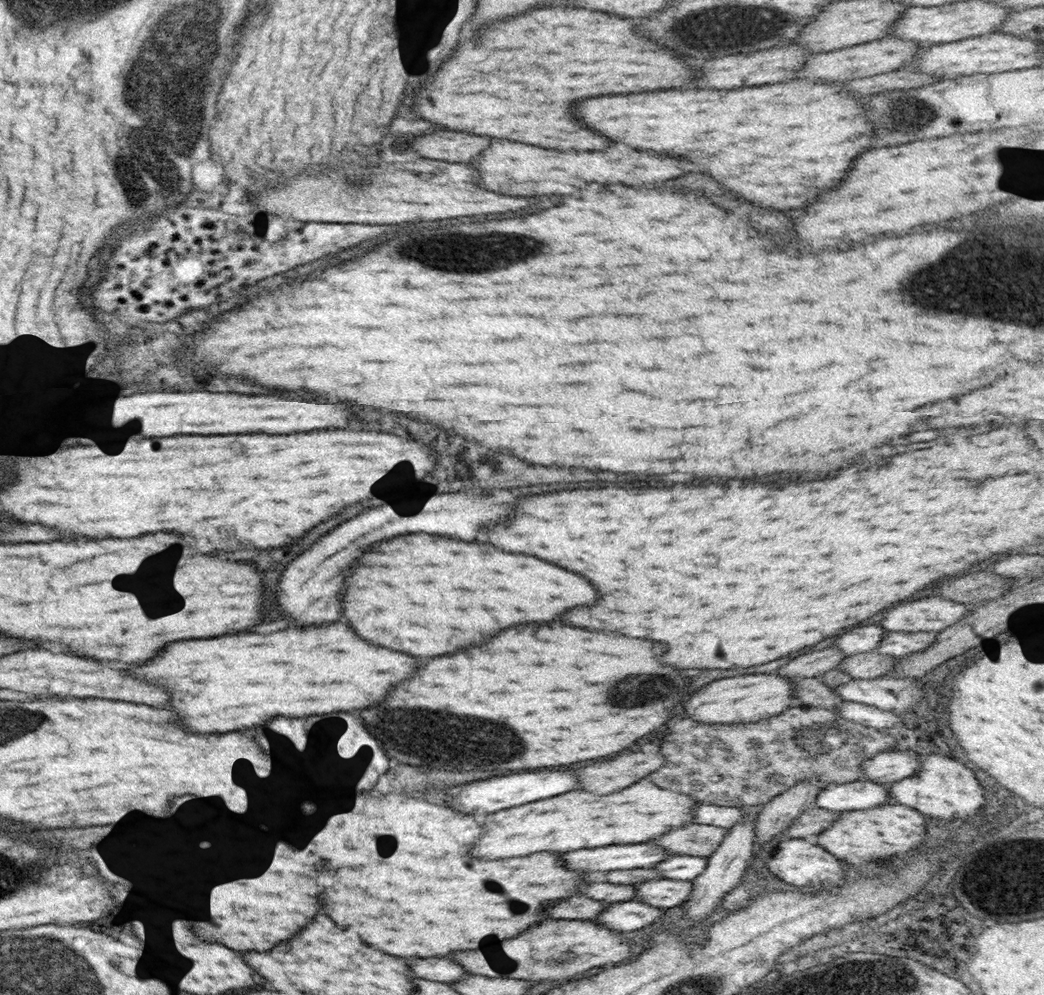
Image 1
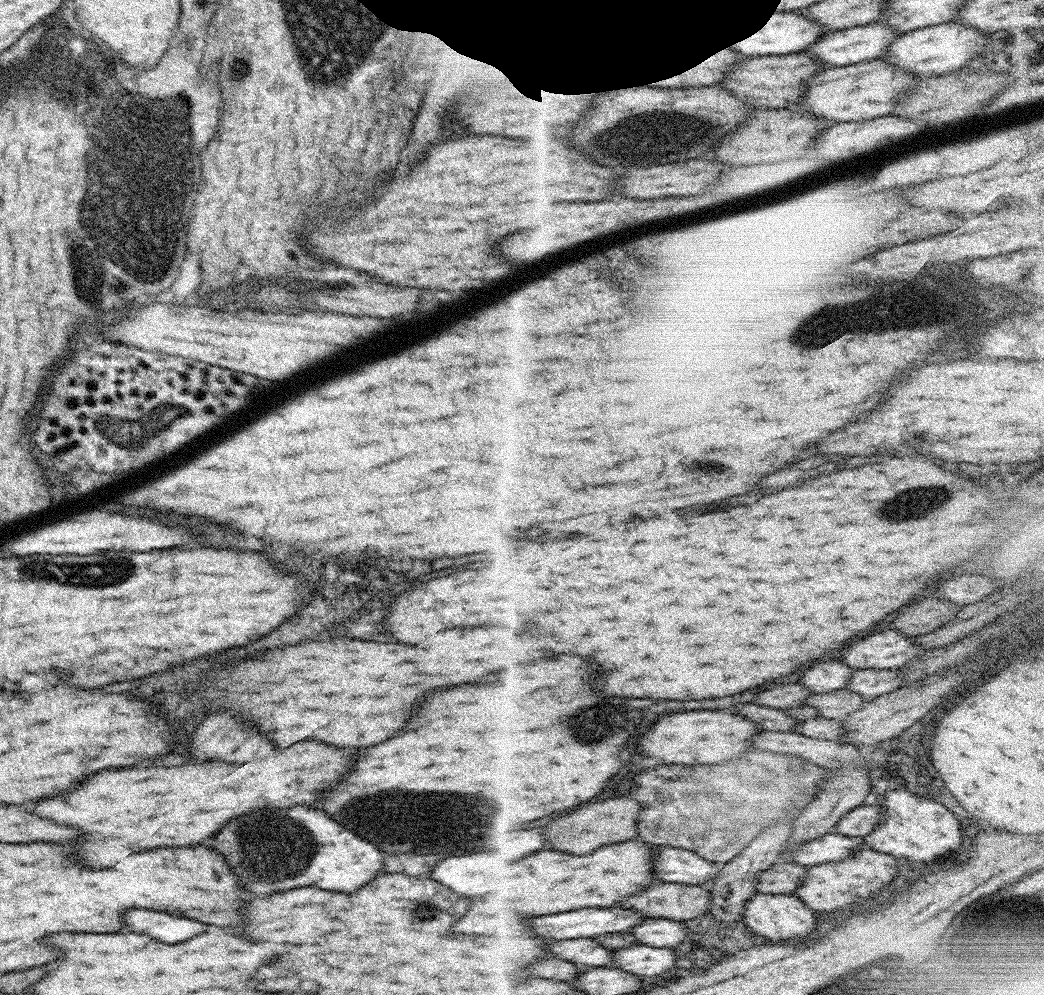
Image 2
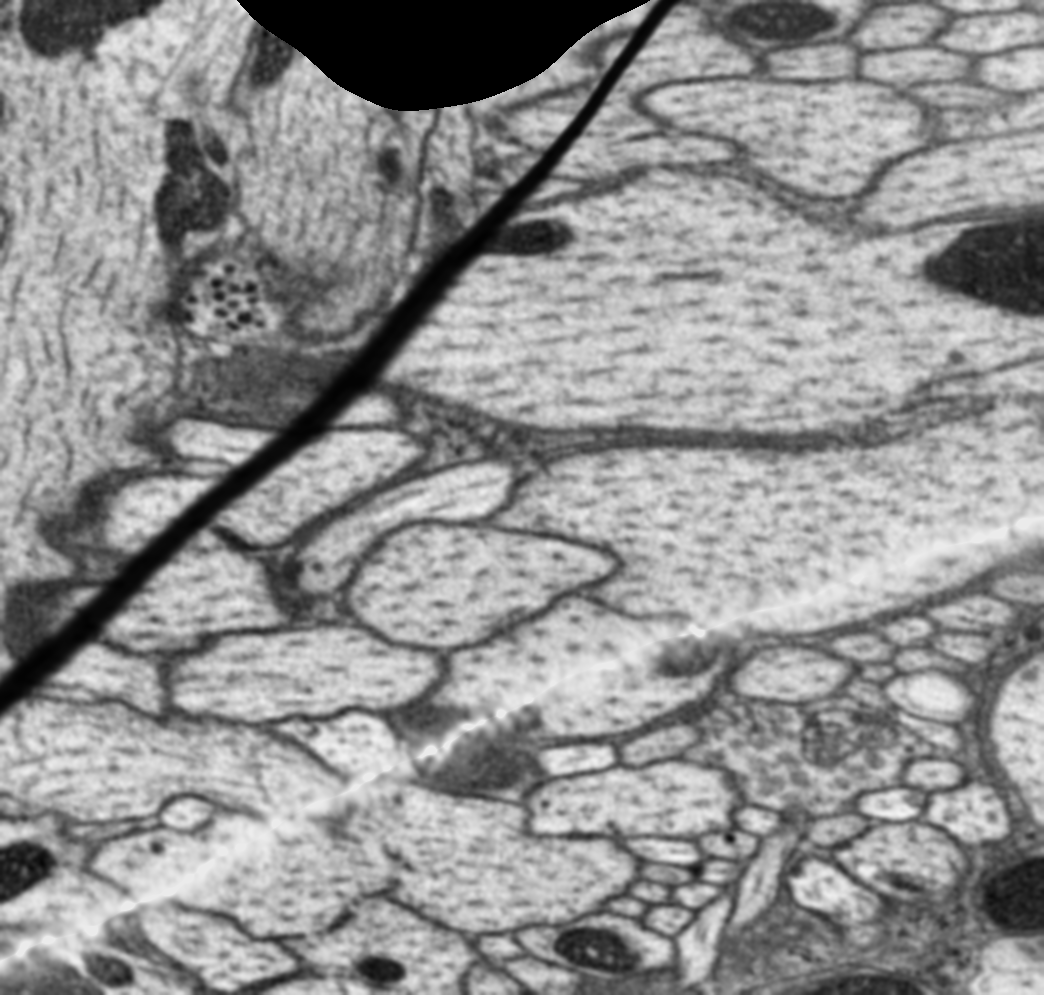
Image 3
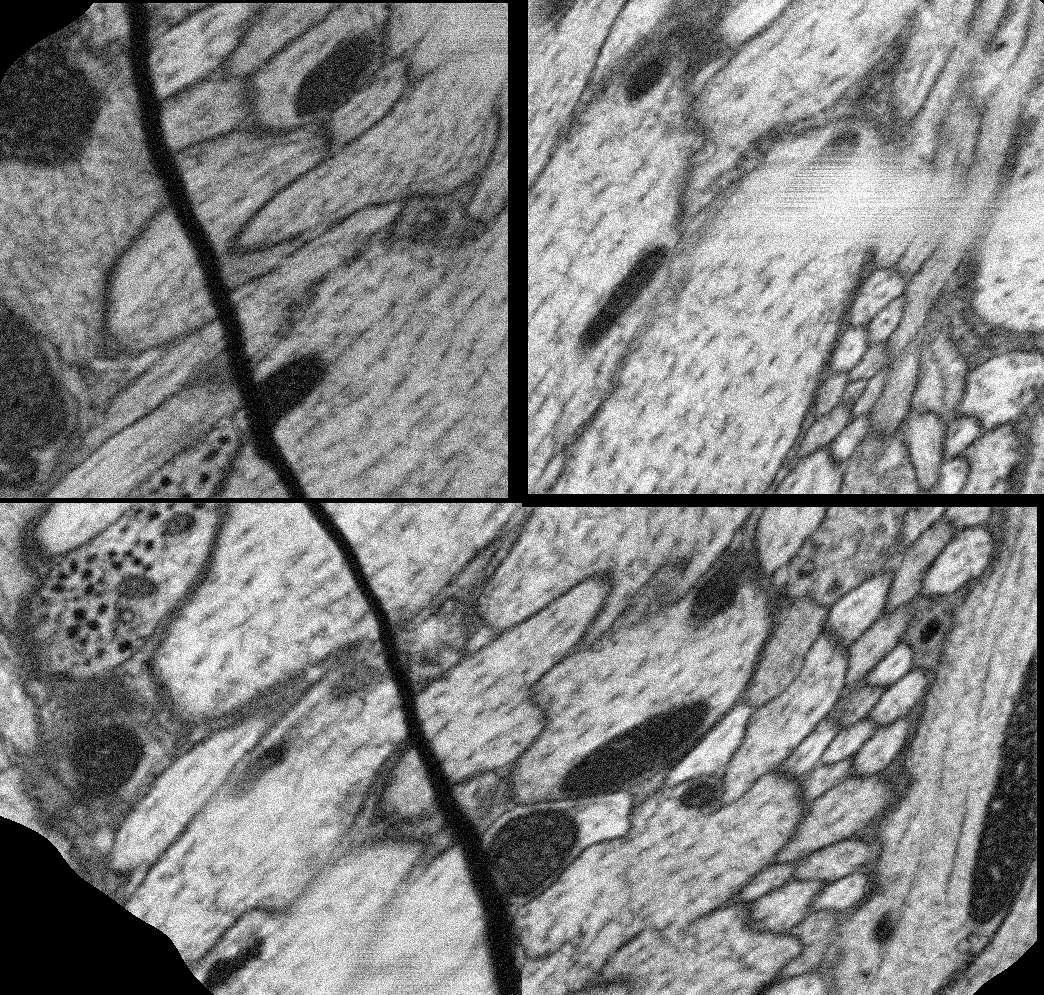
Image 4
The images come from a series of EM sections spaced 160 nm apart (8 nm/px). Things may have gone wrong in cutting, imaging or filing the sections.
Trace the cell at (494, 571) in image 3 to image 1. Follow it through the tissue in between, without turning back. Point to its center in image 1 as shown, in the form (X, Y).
(423, 595)

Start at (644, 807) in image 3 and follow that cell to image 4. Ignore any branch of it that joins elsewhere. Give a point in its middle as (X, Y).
(779, 726)

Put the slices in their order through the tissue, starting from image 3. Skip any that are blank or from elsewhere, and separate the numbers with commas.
3, 1, 2, 4

